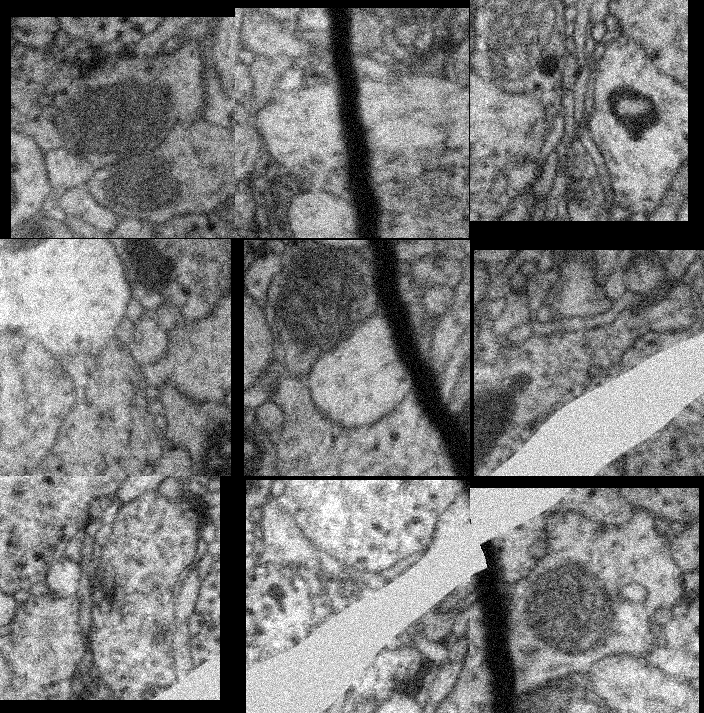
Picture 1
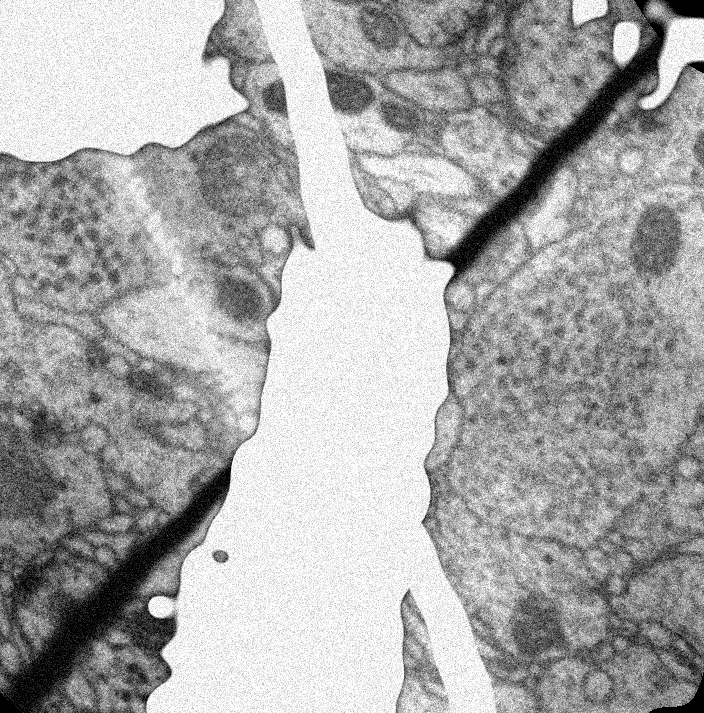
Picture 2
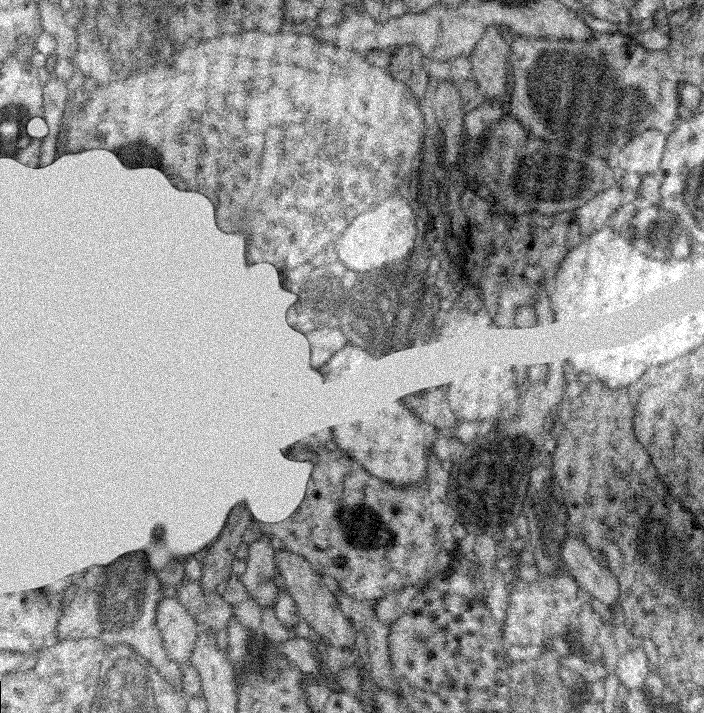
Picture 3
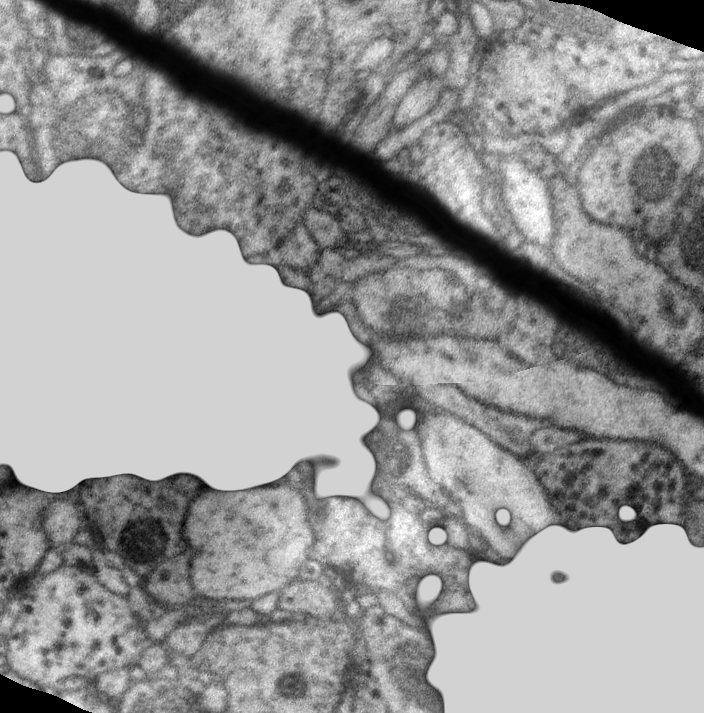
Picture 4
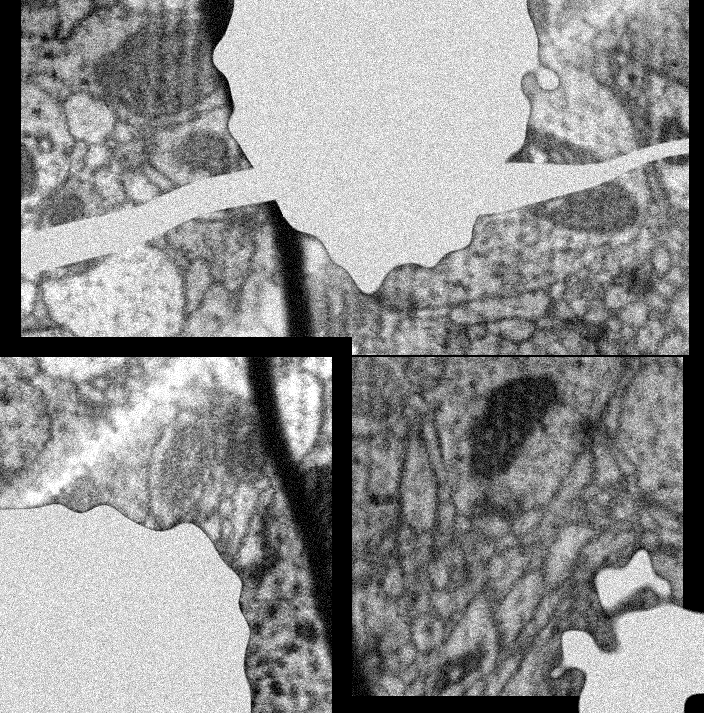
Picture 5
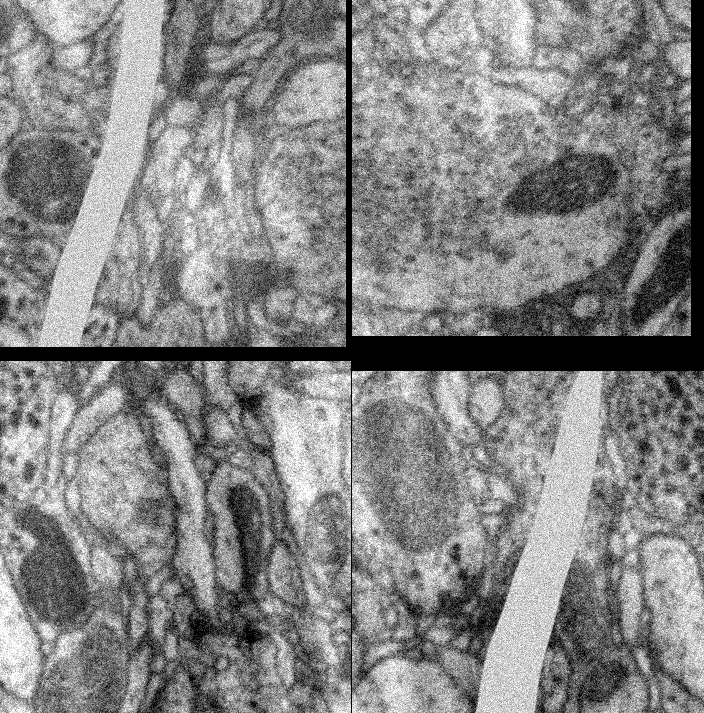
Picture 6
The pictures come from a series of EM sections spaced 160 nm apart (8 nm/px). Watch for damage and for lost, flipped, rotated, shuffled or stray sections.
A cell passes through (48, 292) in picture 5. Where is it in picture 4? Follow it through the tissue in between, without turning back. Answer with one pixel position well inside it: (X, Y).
(247, 540)

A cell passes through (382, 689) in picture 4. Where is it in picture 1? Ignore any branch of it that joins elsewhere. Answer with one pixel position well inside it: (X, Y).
(27, 512)

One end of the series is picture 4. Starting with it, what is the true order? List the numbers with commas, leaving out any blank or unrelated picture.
4, 2, 6, 5, 3, 1

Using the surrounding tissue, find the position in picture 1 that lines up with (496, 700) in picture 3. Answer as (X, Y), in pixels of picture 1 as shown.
(191, 628)

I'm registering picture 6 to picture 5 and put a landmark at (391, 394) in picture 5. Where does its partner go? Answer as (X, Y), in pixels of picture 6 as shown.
(112, 692)

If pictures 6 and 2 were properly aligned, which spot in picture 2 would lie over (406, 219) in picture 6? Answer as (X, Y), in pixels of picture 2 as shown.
(583, 430)

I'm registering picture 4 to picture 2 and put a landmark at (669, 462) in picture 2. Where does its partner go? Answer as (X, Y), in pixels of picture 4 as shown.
(121, 99)

